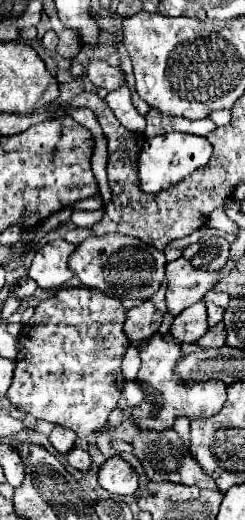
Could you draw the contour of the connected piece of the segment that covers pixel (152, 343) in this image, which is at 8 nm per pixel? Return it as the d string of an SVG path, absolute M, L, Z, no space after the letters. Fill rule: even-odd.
M155 333L147 345L143 345L141 349L141 369L139 369L139 375L137 375L137 383L145 395L145 401L139 403L137 407L133 407L131 411L131 417L135 419L137 427L147 431L147 429L153 429L153 431L163 431L163 429L169 429L175 421L175 417L183 415L183 417L211 417L219 411L219 407L223 407L225 403L225 395L227 395L227 385L223 381L215 381L215 379L209 379L209 381L201 381L201 383L179 383L179 379L175 381L175 373L173 373L173 367L175 363L179 361L179 355L181 355L181 345L177 343L167 343L163 341L163 337L159 333ZM147 387L153 387L157 393L151 393ZM147 397L155 397L157 403L151 405L147 401Z

